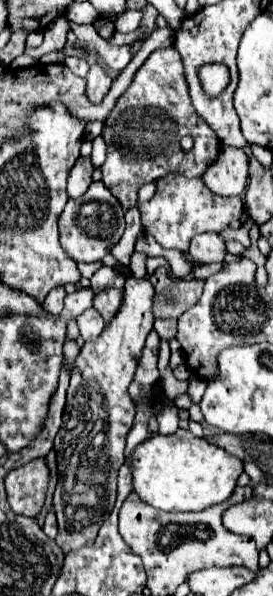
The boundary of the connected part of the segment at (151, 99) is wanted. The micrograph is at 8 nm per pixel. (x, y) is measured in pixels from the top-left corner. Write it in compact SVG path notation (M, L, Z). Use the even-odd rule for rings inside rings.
M174 47L158 49L146 59L128 91L116 101L102 133L108 145L108 155L102 165L102 181L124 209L138 205L138 189L144 183L152 183L170 171L182 171L190 177L202 175L218 157L216 143L218 149L222 145L218 135L210 131L208 123L202 123L202 117L190 103L182 59ZM182 137L194 139L194 147L188 153L180 147Z

